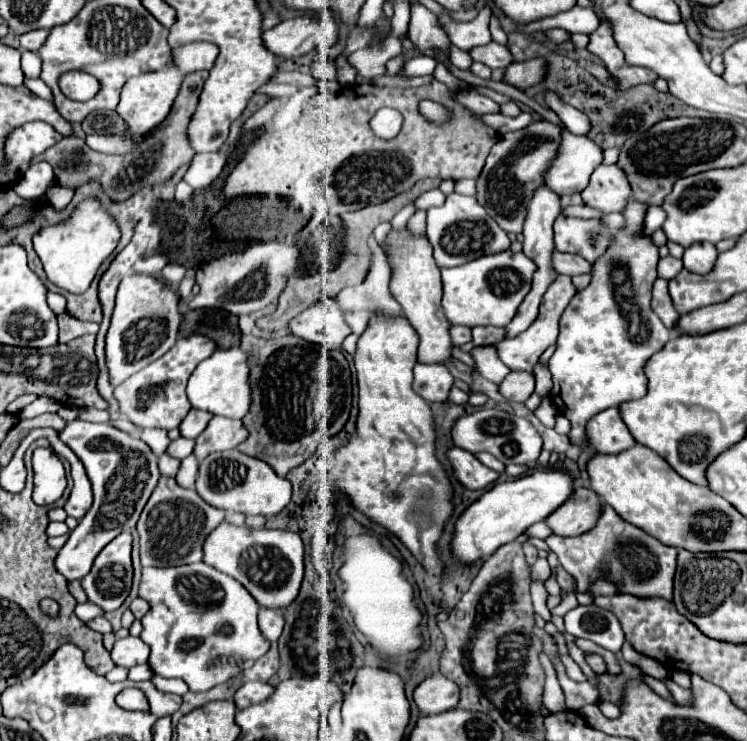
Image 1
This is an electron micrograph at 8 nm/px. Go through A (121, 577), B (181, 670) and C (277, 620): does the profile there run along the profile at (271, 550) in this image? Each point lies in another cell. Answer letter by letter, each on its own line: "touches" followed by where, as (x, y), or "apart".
A: apart
B: touches (235, 579)
C: touches (270, 607)

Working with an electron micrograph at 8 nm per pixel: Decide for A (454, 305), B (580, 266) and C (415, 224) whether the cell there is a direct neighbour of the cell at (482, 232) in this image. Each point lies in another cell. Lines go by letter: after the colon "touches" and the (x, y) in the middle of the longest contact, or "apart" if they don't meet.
A: touches (474, 259)
B: apart
C: touches (426, 223)

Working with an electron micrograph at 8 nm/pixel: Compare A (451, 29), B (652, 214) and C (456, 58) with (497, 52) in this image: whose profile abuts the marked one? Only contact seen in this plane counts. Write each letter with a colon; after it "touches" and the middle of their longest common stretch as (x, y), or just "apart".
A: touches (479, 45)
B: apart
C: touches (470, 56)

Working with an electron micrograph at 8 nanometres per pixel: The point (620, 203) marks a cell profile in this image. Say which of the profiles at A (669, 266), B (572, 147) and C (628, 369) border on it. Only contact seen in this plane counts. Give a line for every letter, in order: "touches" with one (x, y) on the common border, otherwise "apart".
A: apart
B: touches (590, 177)
C: touches (626, 205)

